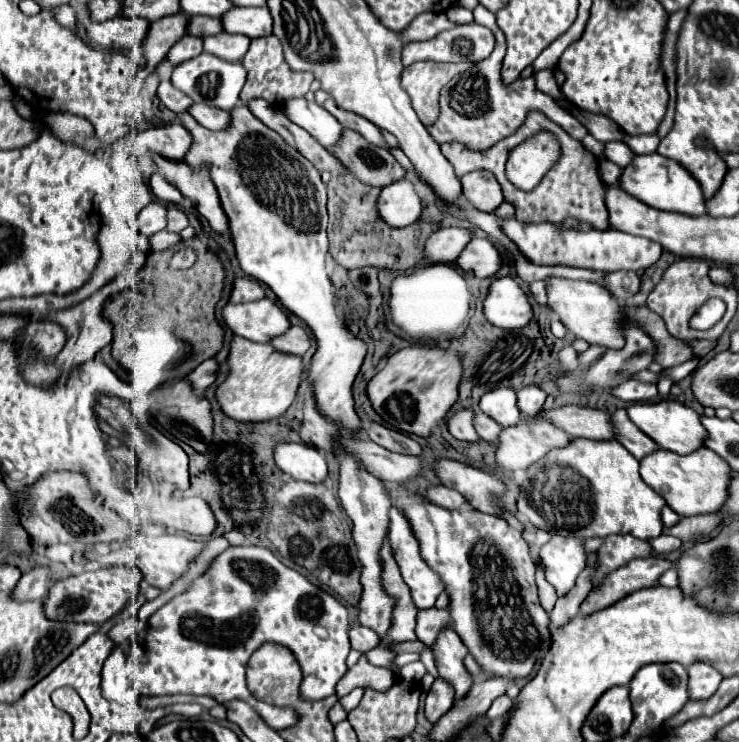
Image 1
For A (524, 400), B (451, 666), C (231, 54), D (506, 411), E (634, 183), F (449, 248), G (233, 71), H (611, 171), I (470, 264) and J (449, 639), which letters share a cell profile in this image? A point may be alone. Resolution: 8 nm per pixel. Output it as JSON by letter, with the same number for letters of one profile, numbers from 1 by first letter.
{"A":1,"B":2,"C":3,"D":4,"E":5,"F":6,"G":7,"H":8,"I":9,"J":2}

